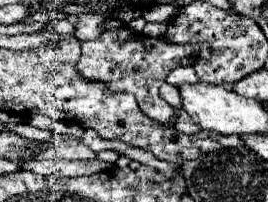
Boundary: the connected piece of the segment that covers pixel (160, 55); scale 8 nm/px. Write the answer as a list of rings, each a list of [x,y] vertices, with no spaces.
[[[108,30],[100,34],[92,42],[82,42],[82,56],[78,62],[78,72],[94,82],[104,82],[112,92],[130,92],[140,110],[150,116],[156,122],[172,124],[176,120],[174,108],[160,98],[158,88],[164,84],[170,70],[178,66],[188,66],[188,60],[196,60],[196,46],[182,44],[174,46],[166,42],[166,38],[144,38],[142,34],[130,34],[130,38],[124,38],[124,32],[128,30]]]

